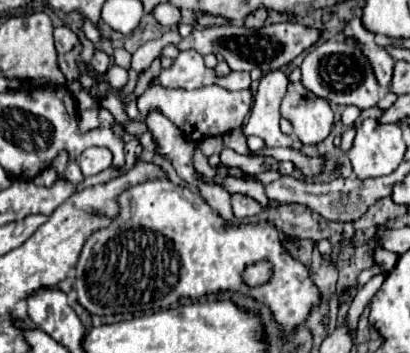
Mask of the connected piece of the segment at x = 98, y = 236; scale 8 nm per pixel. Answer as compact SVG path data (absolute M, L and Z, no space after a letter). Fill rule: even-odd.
M149 179L145 183L127 187L117 197L117 203L119 215L111 221L111 225L97 229L89 235L75 267L75 291L79 295L79 303L91 315L141 317L167 309L183 297L193 299L217 291L241 291L269 305L275 315L275 321L283 325L285 333L289 333L293 327L301 325L307 319L311 307L319 299L319 289L311 281L309 271L285 253L279 239L279 231L269 223L241 225L237 229L229 227L215 211L211 211L211 207L201 195L191 193L187 187L175 185L169 179ZM261 259L269 259L273 263L273 277L267 285L251 289L241 281L241 273L249 263Z

